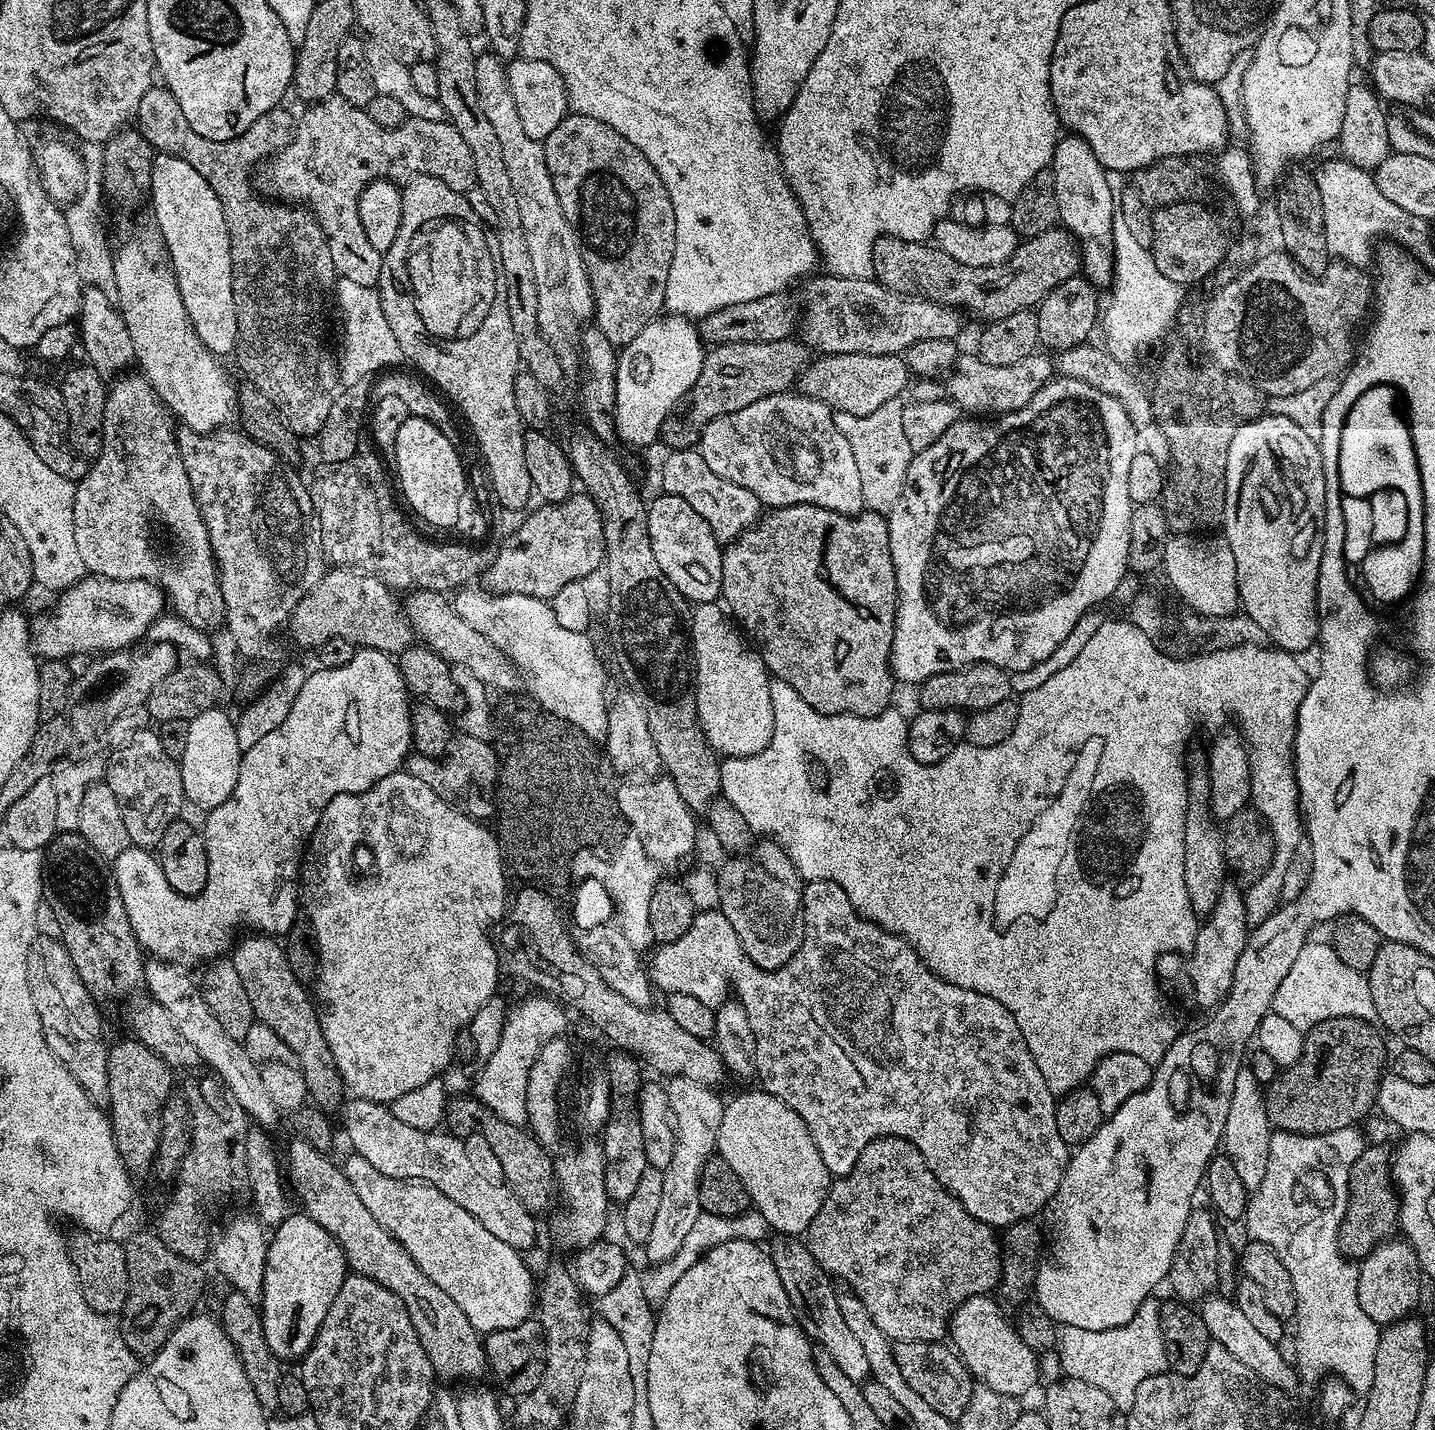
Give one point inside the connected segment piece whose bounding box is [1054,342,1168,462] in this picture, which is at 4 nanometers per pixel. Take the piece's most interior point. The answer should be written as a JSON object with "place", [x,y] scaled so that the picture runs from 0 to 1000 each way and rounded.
{"place":[763,256]}

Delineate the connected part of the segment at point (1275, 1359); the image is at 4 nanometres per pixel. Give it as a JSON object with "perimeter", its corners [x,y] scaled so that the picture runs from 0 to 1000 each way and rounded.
{"perimeter":[[[845,905],[840,907],[836,914],[836,920],[840,926],[843,935],[848,940],[854,942],[860,950],[863,950],[867,955],[870,955],[875,962],[879,964],[884,969],[893,971],[896,974],[901,974],[906,967],[906,962],[902,955],[898,950],[895,951],[894,947],[891,944],[891,941],[877,932],[872,924],[866,920],[861,912],[861,908],[858,907],[853,908],[852,905]]]}

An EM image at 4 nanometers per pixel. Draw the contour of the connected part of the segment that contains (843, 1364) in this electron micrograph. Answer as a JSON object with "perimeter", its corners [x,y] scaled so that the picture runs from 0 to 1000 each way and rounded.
{"perimeter":[[[541,866],[537,872],[537,878],[539,888],[542,888],[542,894],[545,896],[545,903],[548,908],[551,908],[551,913],[558,930],[563,934],[564,937],[575,943],[581,949],[581,952],[590,961],[590,964],[597,966],[606,964],[606,952],[603,950],[602,942],[590,928],[587,916],[584,916],[583,899],[580,893],[573,888],[573,885],[570,885],[570,880],[564,877],[562,869],[557,866]]]}

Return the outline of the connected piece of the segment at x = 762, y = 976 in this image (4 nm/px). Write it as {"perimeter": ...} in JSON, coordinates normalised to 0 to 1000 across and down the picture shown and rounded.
{"perimeter":[[[566,614],[560,619],[560,655],[551,673],[539,680],[531,678],[523,673],[523,670],[517,664],[511,652],[511,648],[501,636],[497,638],[486,637],[484,645],[475,656],[466,660],[460,660],[455,667],[454,672],[451,672],[452,685],[463,695],[481,695],[486,698],[486,701],[492,701],[497,706],[502,704],[505,699],[505,690],[508,688],[511,691],[512,699],[520,706],[523,720],[525,720],[527,729],[527,752],[530,755],[532,763],[547,771],[564,789],[569,799],[576,818],[580,823],[589,822],[595,818],[595,813],[598,813],[598,807],[608,797],[613,794],[625,794],[633,797],[644,808],[648,818],[654,824],[654,827],[660,831],[669,843],[679,852],[691,856],[695,860],[702,859],[703,856],[709,856],[711,853],[721,851],[731,844],[733,836],[744,817],[746,801],[740,799],[740,793],[737,793],[737,782],[736,781],[737,767],[733,766],[732,759],[729,759],[729,754],[726,754],[726,748],[723,748],[723,743],[721,743],[721,737],[715,731],[715,726],[712,726],[712,720],[709,720],[709,715],[698,701],[690,698],[687,695],[682,695],[679,692],[673,692],[670,690],[665,690],[657,685],[654,681],[647,678],[644,671],[636,664],[636,661],[629,655],[613,649],[609,645],[597,641],[594,629],[590,628],[587,618],[582,618],[576,614]]]}

